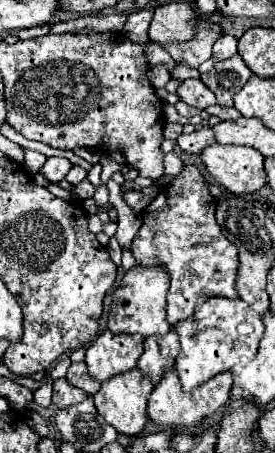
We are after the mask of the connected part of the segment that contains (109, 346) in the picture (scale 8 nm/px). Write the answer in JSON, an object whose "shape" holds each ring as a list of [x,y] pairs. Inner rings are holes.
{"shape":[[[104,330],[86,350],[86,364],[90,376],[106,382],[110,376],[136,368],[144,350],[144,336],[140,334],[112,334]]]}

